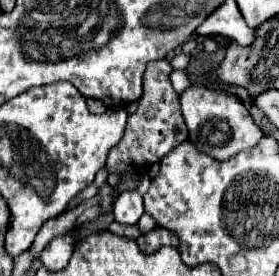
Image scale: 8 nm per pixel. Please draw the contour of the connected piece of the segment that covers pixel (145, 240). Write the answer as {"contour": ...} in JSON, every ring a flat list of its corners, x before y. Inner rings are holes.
{"contour":[[154,227,152,231,148,231,148,233,142,233,138,239,136,239,136,243,140,245,140,249,144,251,144,253,152,253,152,251,156,251,158,247,162,247,162,245,172,245,172,247,176,247,178,245,178,237,174,235,174,233,170,233,166,227]]}

